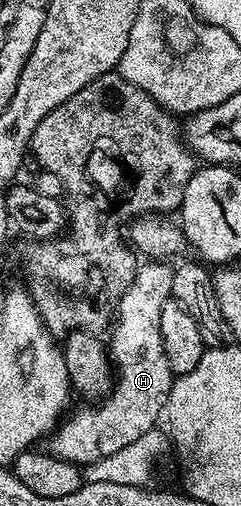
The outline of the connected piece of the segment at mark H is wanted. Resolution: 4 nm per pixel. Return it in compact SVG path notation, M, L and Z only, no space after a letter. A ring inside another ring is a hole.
M153 260L151 263L144 263L139 266L134 279L126 287L121 295L120 301L114 310L114 320L110 326L112 343L110 342L111 364L114 366L114 384L106 400L92 409L88 417L92 422L88 425L88 433L60 433L56 431L51 434L50 452L54 457L61 457L63 461L70 461L73 465L81 467L94 463L104 456L112 455L122 447L129 446L134 439L140 435L157 428L160 417L165 416L168 408L168 396L170 387L174 380L174 374L170 371L170 363L166 363L166 351L162 351L162 327L158 325L162 316L162 303L166 303L172 296L172 284L174 275L173 266L163 260Z

